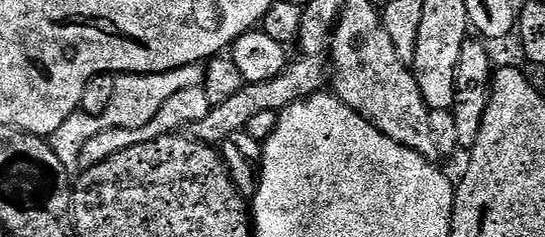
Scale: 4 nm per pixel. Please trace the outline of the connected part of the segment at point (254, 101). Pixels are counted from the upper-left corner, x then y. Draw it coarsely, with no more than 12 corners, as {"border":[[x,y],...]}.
{"border":[[300,57],[271,81],[245,83],[193,123],[218,145],[257,113],[284,111],[326,87],[326,67]]}

